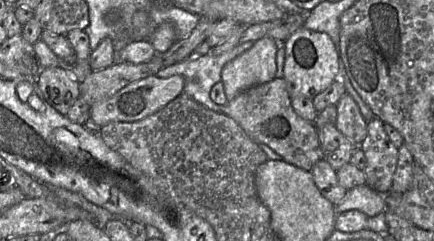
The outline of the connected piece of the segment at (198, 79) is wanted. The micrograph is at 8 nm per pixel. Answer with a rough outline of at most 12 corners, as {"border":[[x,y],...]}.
{"border":[[238,43],[218,56],[189,57],[159,70],[158,78],[181,75],[182,93],[226,115],[210,90],[221,80],[226,63],[249,50]]}

